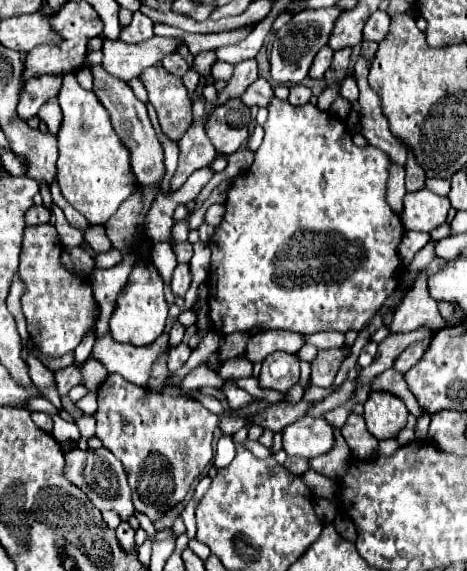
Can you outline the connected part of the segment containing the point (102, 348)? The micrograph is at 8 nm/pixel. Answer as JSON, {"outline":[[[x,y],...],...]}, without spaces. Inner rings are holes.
{"outline":[[[164,331],[152,345],[136,347],[136,345],[126,345],[126,343],[116,343],[112,341],[110,333],[104,337],[96,339],[96,345],[92,349],[92,355],[102,361],[108,373],[120,373],[124,379],[148,387],[150,373],[154,363],[158,361],[160,355],[168,351],[168,333]]]}

